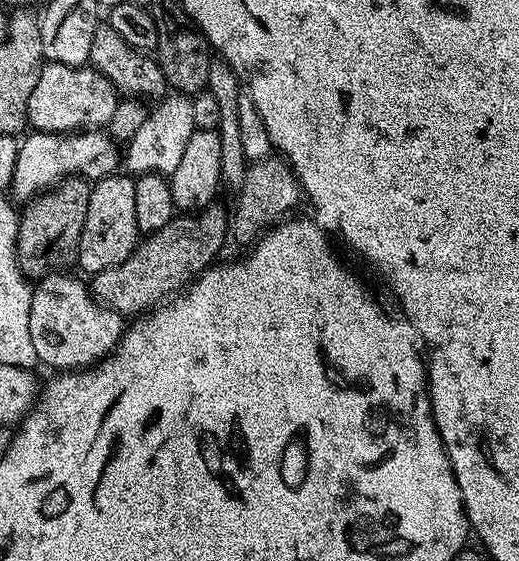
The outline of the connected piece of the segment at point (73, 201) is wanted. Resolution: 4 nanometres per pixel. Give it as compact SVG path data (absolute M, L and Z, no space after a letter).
M79 176L65 178L55 186L39 193L23 207L16 233L16 259L20 271L29 279L39 280L55 271L80 244L80 233L86 220L86 204L90 204L92 186Z

